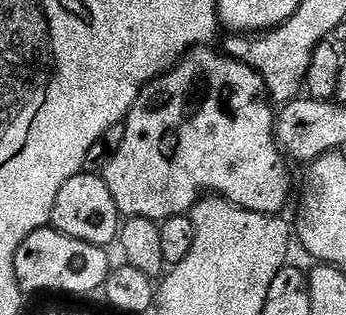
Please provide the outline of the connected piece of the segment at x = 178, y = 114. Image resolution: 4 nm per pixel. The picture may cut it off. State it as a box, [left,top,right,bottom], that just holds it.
[101,44,291,223]

